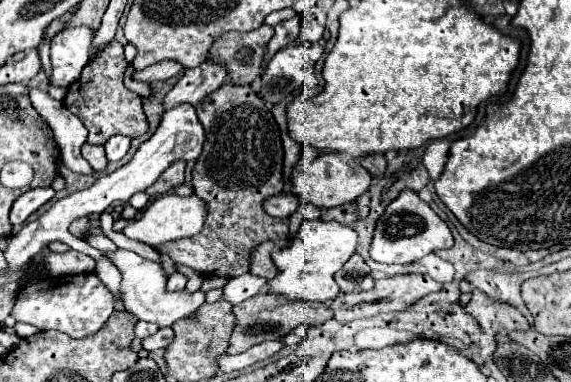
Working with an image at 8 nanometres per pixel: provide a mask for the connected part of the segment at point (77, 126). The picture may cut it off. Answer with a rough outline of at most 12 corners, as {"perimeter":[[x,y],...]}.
{"perimeter":[[39,87],[29,99],[53,129],[65,167],[93,175],[81,157],[87,129],[63,101]]}

